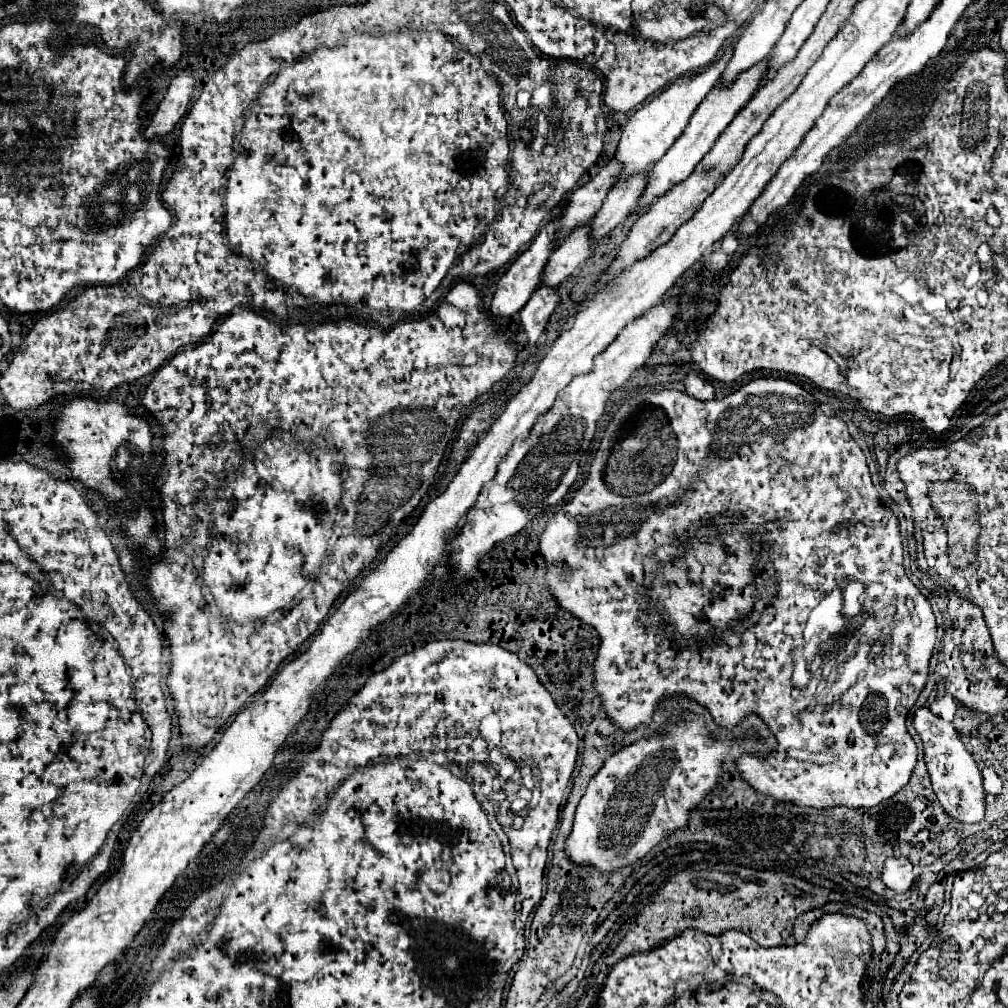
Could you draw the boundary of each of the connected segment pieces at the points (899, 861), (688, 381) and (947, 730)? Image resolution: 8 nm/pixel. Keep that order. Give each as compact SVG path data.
M888 858L882 872L882 882L896 894L910 890L914 882L914 868L906 858Z
M690 374L684 378L686 392L694 396L696 400L714 400L714 388L706 380L702 380L698 374Z
M916 708L912 724L924 744L924 762L930 774L932 790L944 810L966 824L980 822L984 818L984 788L982 788L982 774L972 758L972 754L966 750L962 740L958 738L952 722L942 720L940 716L932 714L928 708Z

